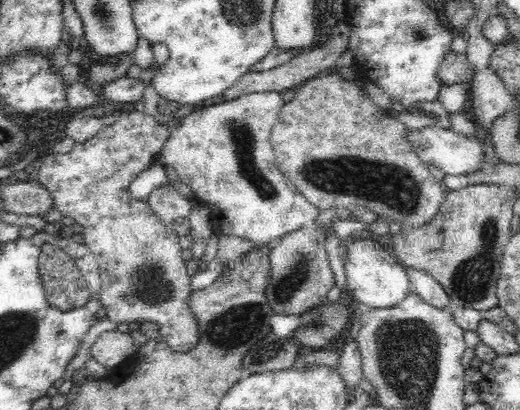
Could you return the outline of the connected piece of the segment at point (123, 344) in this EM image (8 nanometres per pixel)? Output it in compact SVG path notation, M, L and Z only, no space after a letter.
M112 331L101 334L90 348L90 356L111 372L127 363L136 351L130 334Z

